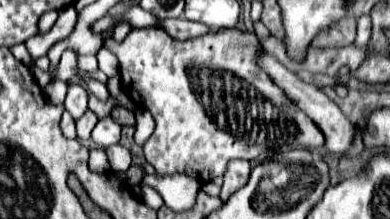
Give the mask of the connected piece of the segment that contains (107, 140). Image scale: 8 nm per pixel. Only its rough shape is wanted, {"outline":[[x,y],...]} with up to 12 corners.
{"outline":[[104,118],[92,130],[92,140],[100,148],[118,144],[120,126]]}

